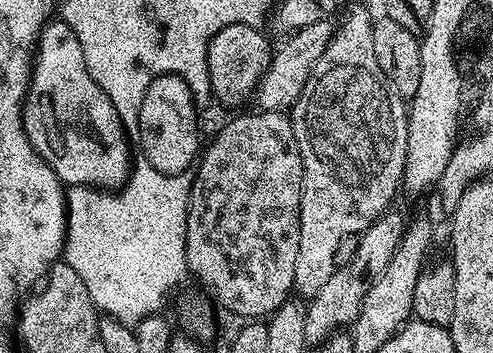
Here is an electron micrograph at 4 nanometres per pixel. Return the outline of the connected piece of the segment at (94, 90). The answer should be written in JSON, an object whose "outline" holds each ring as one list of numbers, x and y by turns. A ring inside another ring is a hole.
{"outline":[[51,21,38,36,36,54,32,60,30,88,26,90,26,102,22,105,22,127,38,156,58,174,63,184,118,189,130,178,132,158,130,143,126,140,127,128,122,126,108,93,104,93,104,89,92,81,84,65,84,49,80,49,80,41,67,23]]}

